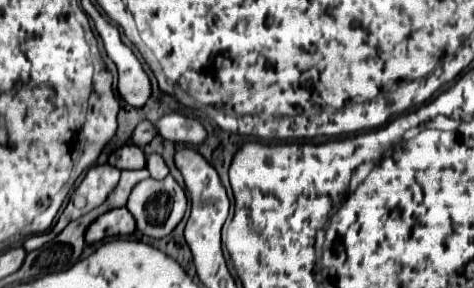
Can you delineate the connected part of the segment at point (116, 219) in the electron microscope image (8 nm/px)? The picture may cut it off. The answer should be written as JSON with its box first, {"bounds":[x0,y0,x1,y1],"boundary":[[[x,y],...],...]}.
{"bounds":[85,207,135,243],"boundary":[[[125,207],[111,209],[89,225],[89,229],[85,231],[85,241],[97,243],[97,241],[103,241],[105,237],[131,235],[133,231],[135,231],[135,219],[131,217],[131,213]]]}

